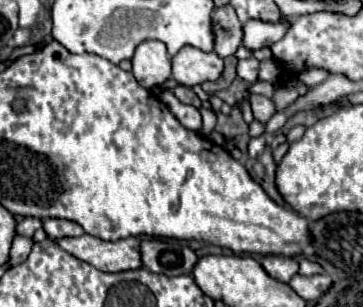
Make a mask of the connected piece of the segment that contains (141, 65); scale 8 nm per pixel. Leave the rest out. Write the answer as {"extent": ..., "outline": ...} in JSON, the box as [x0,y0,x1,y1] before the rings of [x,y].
{"extent":[132,41,172,89],"outline":[[[162,41],[140,43],[132,57],[132,73],[136,81],[146,89],[164,85],[172,75],[170,55],[166,51],[166,45]]]}

